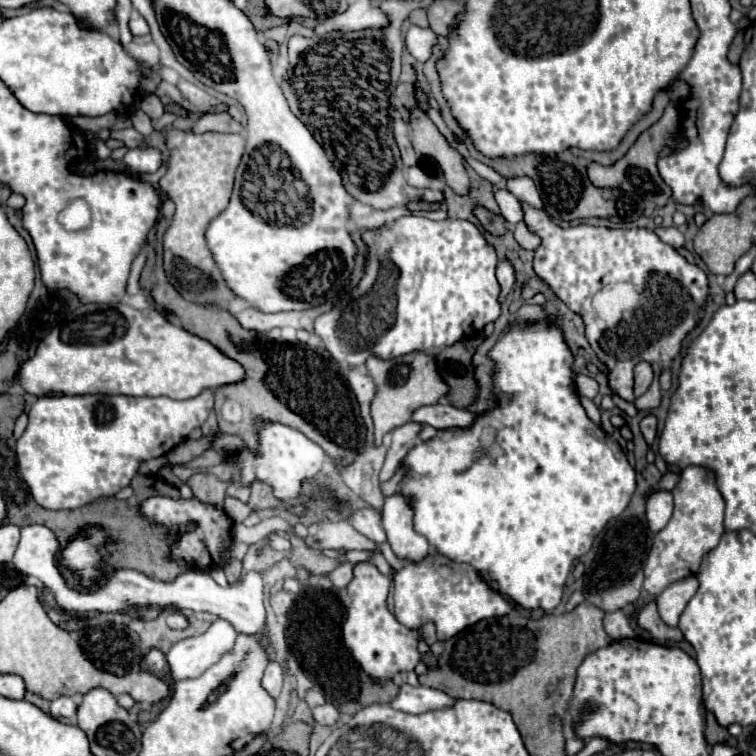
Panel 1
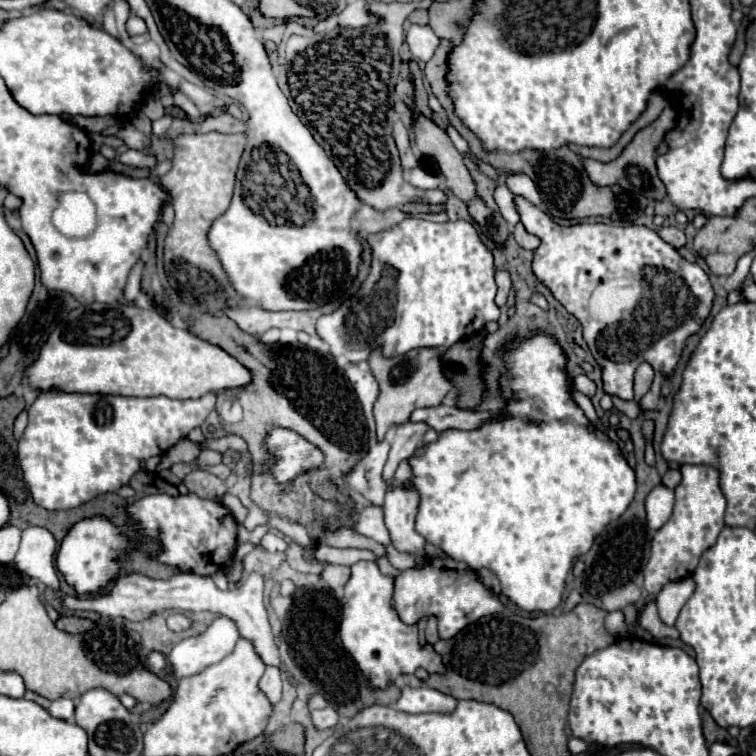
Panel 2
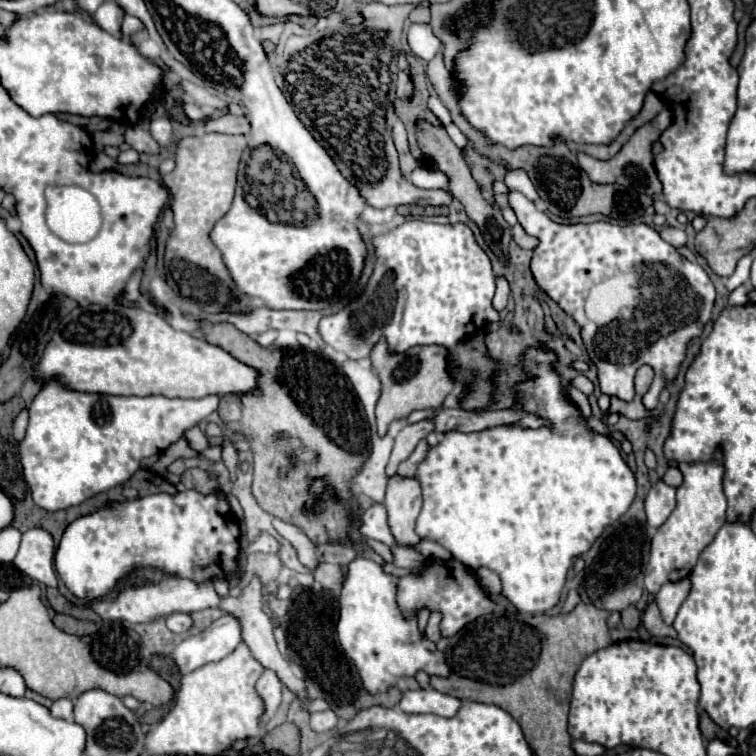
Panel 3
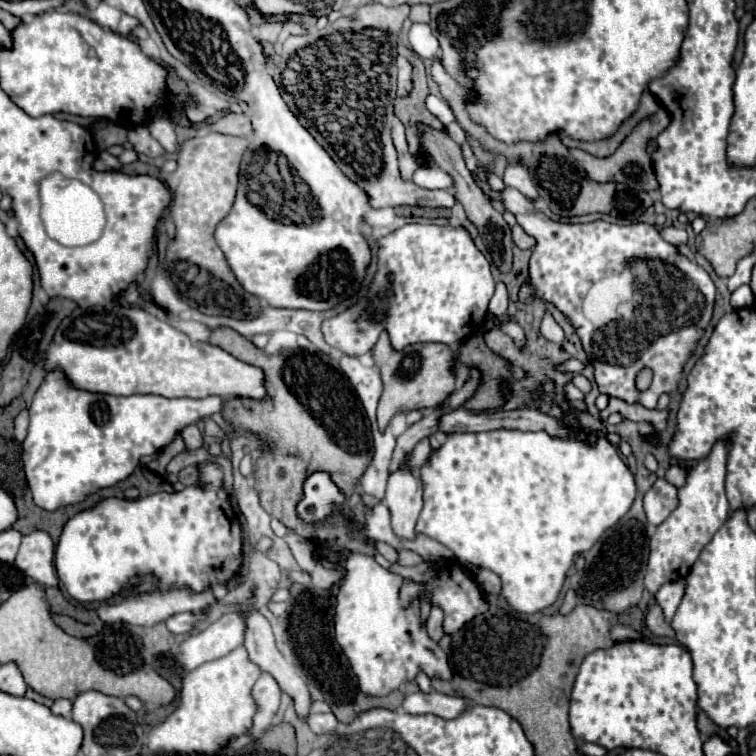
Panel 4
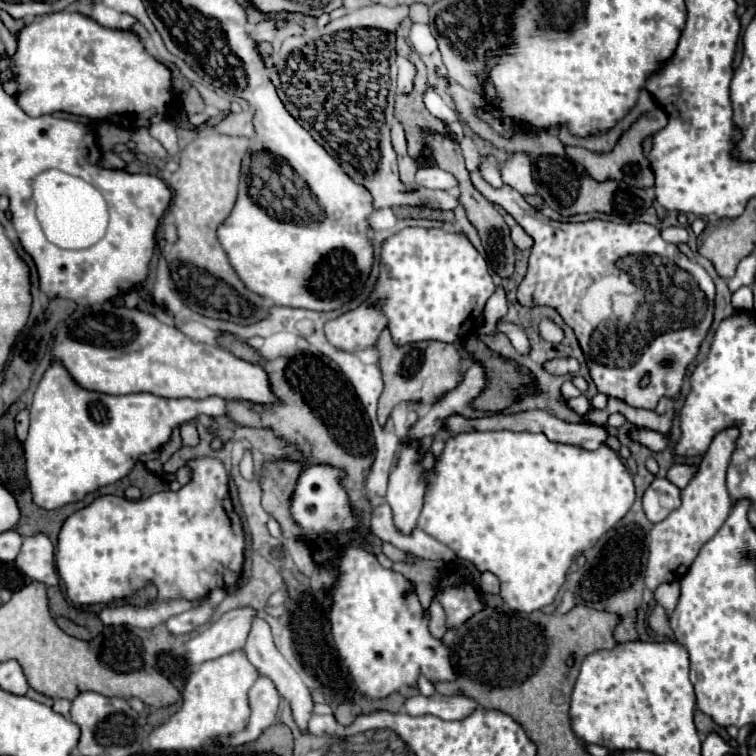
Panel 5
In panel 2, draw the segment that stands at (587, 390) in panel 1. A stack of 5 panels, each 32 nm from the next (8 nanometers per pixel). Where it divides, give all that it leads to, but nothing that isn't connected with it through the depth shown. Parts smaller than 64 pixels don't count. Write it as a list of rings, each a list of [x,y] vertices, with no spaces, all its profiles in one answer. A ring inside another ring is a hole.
[[[576,376],[574,378],[574,388],[578,390],[578,392],[582,392],[582,394],[586,394],[588,398],[592,398],[594,394],[596,394],[596,384],[588,378],[588,376]]]

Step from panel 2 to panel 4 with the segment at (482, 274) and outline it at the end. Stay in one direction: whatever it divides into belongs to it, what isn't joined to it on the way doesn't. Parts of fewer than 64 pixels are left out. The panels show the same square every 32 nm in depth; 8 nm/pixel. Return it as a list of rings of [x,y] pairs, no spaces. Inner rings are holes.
[[[404,224],[378,240],[378,270],[368,296],[348,310],[326,318],[322,334],[332,348],[348,356],[370,352],[384,328],[394,350],[424,342],[440,342],[454,348],[468,334],[482,328],[494,286],[490,262],[476,248],[466,228]]]

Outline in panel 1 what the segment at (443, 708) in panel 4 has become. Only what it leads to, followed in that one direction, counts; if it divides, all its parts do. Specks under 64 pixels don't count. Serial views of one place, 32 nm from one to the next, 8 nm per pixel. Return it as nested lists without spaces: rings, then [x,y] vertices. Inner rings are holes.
[[[402,684],[398,696],[390,702],[394,710],[406,712],[406,714],[422,714],[430,710],[446,708],[454,702],[454,698],[446,696],[442,690],[428,688],[428,686],[410,686]]]

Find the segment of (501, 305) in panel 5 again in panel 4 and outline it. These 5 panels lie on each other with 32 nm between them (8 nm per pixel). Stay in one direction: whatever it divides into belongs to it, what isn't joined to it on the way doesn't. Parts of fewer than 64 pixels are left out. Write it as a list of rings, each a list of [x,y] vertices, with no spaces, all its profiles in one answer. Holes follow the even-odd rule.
[[[498,282],[496,284],[496,292],[490,300],[490,312],[496,314],[496,316],[502,316],[506,312],[506,306],[508,306],[508,290],[506,290],[506,284],[504,282]]]

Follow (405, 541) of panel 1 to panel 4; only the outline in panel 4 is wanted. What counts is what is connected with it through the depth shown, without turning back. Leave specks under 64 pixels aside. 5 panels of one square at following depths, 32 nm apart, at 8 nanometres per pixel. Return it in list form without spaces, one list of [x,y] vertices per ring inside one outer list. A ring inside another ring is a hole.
[[[396,470],[388,478],[384,504],[390,510],[392,530],[402,540],[416,538],[414,526],[422,510],[422,482],[408,470]]]

